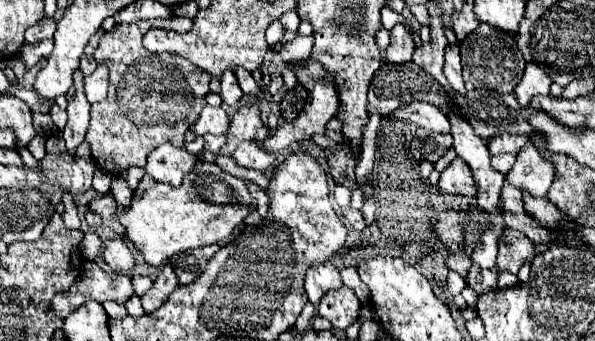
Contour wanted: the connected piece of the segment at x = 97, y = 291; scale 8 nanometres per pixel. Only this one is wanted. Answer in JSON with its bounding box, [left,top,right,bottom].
[49,261,133,319]

